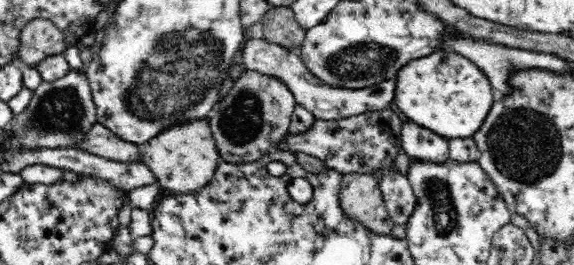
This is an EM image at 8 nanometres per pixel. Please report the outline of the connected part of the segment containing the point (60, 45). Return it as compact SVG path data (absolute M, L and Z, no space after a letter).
M32 19L20 32L16 58L35 68L46 57L63 54L67 47L64 34L49 19Z

